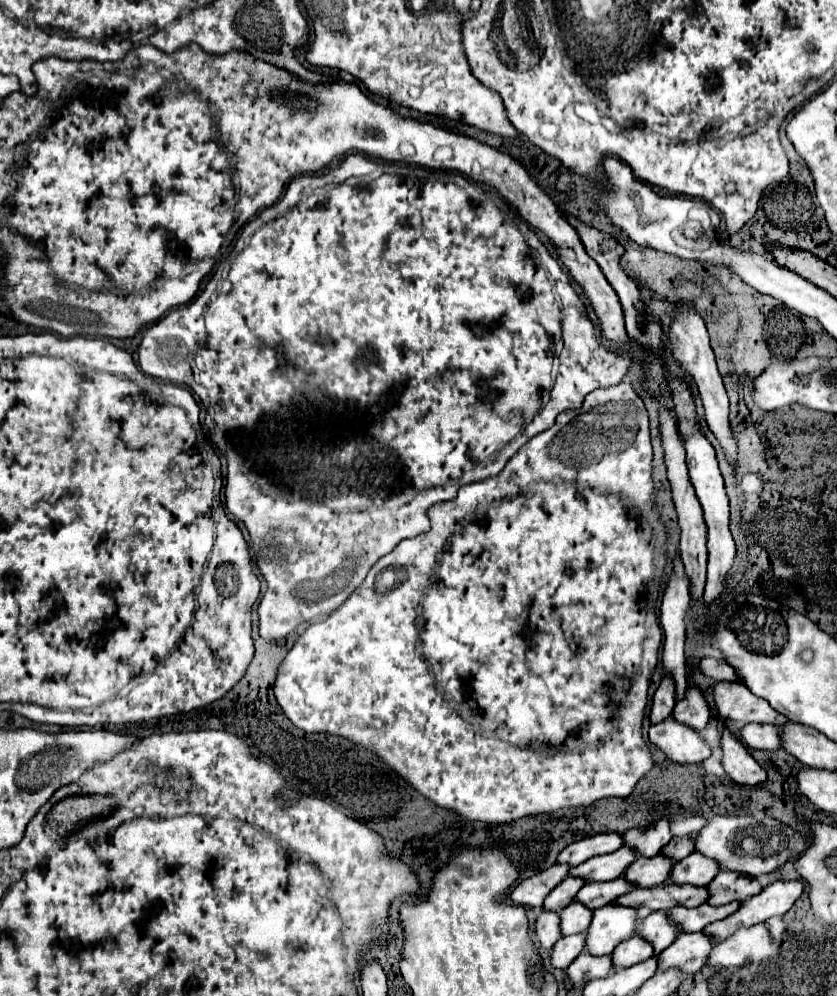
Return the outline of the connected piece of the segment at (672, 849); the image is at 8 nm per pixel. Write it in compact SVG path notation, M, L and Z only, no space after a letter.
M686 834L686 836L676 836L670 840L670 844L666 848L662 848L662 854L674 858L674 860L682 860L684 856L694 852L694 834Z

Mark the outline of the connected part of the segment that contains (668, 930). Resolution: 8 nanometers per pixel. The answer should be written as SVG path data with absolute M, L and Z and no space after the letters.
M652 912L648 918L640 924L640 934L644 940L648 940L654 946L654 952L660 954L664 948L668 948L678 938L678 928L674 928L674 922L664 912Z

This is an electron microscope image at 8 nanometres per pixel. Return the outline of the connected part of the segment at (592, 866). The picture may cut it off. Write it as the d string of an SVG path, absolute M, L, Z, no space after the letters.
M622 846L618 852L612 852L610 856L594 856L586 860L586 864L570 868L570 876L580 876L584 880L596 880L596 882L614 880L622 876L636 858L638 852L634 852L634 848Z

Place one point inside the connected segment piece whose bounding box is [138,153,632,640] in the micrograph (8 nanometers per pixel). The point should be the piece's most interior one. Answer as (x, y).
(350, 311)

